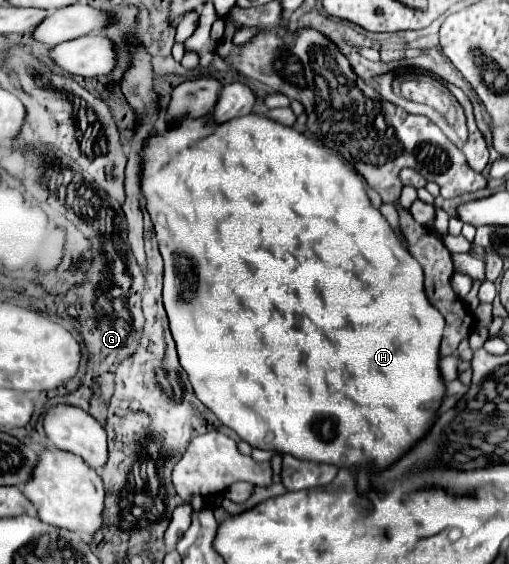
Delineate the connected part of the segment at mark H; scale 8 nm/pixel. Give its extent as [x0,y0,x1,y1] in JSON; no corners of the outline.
[141,114,445,468]

